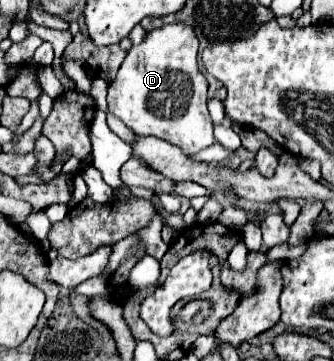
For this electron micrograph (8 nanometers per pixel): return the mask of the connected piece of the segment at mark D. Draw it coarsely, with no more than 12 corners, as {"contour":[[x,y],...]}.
{"contour":[[154,28],[108,112],[186,154],[214,144],[198,36]]}

